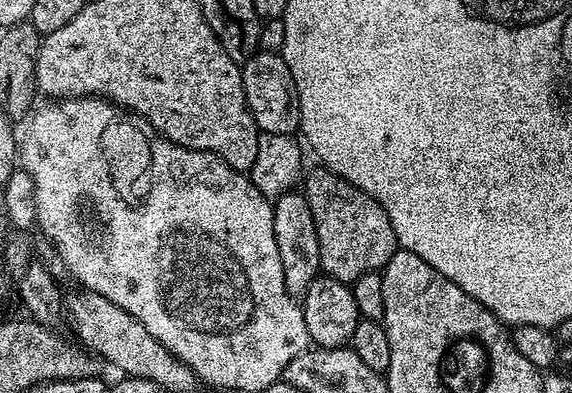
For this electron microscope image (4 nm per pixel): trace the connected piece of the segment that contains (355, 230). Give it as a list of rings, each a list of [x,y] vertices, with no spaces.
[[[317,168],[310,175],[305,175],[304,193],[308,200],[308,208],[312,208],[312,220],[316,220],[316,236],[320,244],[320,264],[323,275],[335,278],[347,284],[353,284],[360,276],[381,271],[383,266],[392,260],[394,251],[399,249],[396,232],[392,232],[392,220],[388,220],[388,212],[372,196],[363,190],[357,190],[348,180],[336,176],[331,170]]]

